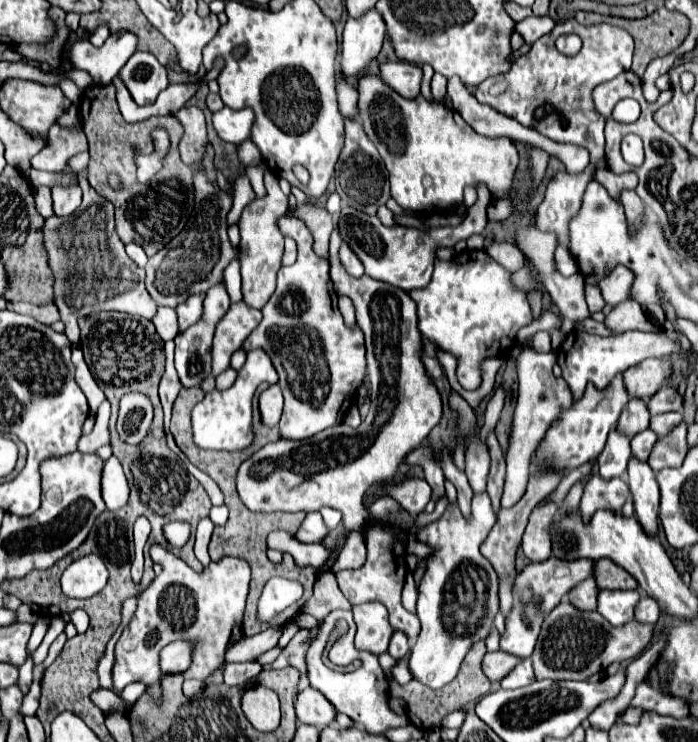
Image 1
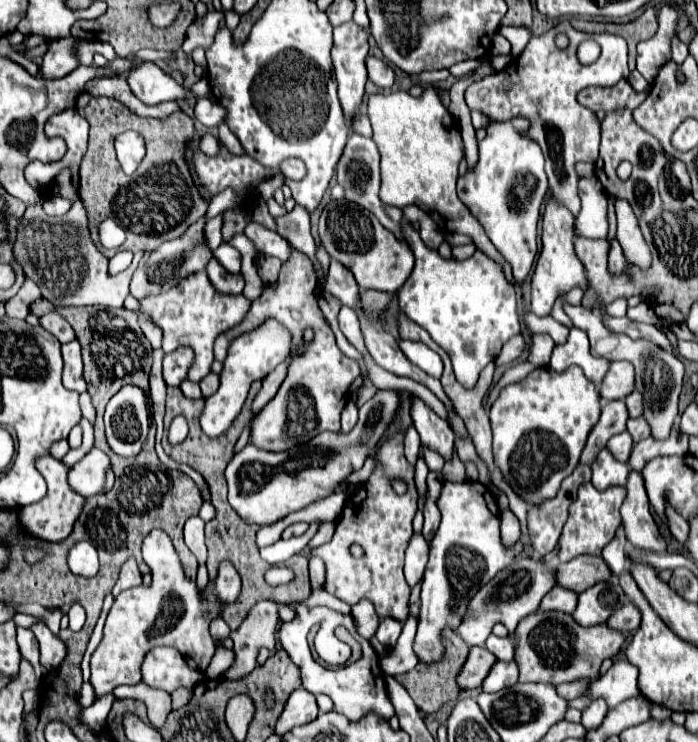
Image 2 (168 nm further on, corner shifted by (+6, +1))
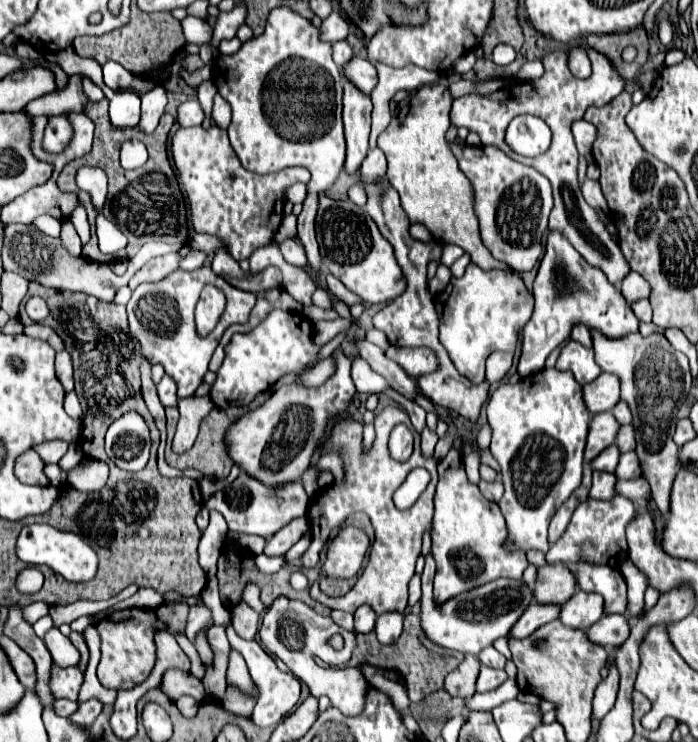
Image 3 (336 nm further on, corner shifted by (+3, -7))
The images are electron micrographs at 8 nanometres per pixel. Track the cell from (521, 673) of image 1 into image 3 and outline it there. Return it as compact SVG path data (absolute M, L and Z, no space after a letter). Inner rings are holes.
M482 666L478 680L476 680L476 692L488 692L492 688L498 688L504 680L506 680L504 670L492 670L492 668Z

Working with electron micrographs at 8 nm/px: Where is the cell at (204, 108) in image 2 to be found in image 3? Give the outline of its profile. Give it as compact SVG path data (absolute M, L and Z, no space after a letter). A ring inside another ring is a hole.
M186 100L186 102L182 102L182 104L178 106L176 122L178 122L182 128L198 126L198 124L202 124L202 120L204 120L204 112L202 112L198 100Z

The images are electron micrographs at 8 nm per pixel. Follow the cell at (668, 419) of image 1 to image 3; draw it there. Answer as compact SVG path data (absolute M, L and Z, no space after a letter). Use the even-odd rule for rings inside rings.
M620 426L618 434L616 434L616 446L620 448L620 452L628 452L628 450L636 448L632 426Z

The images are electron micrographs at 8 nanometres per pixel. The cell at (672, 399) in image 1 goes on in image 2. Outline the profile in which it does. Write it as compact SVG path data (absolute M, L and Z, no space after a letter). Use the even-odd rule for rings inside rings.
M633 392L629 394L629 398L625 398L625 404L629 408L629 416L635 418L635 416L643 416L643 394L641 392Z

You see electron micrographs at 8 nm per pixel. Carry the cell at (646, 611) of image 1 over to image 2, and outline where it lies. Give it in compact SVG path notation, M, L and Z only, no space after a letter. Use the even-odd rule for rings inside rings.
M627 602L625 606L621 606L621 610L617 610L611 618L609 618L609 626L615 630L623 630L633 634L639 626L641 626L641 612L635 604Z

